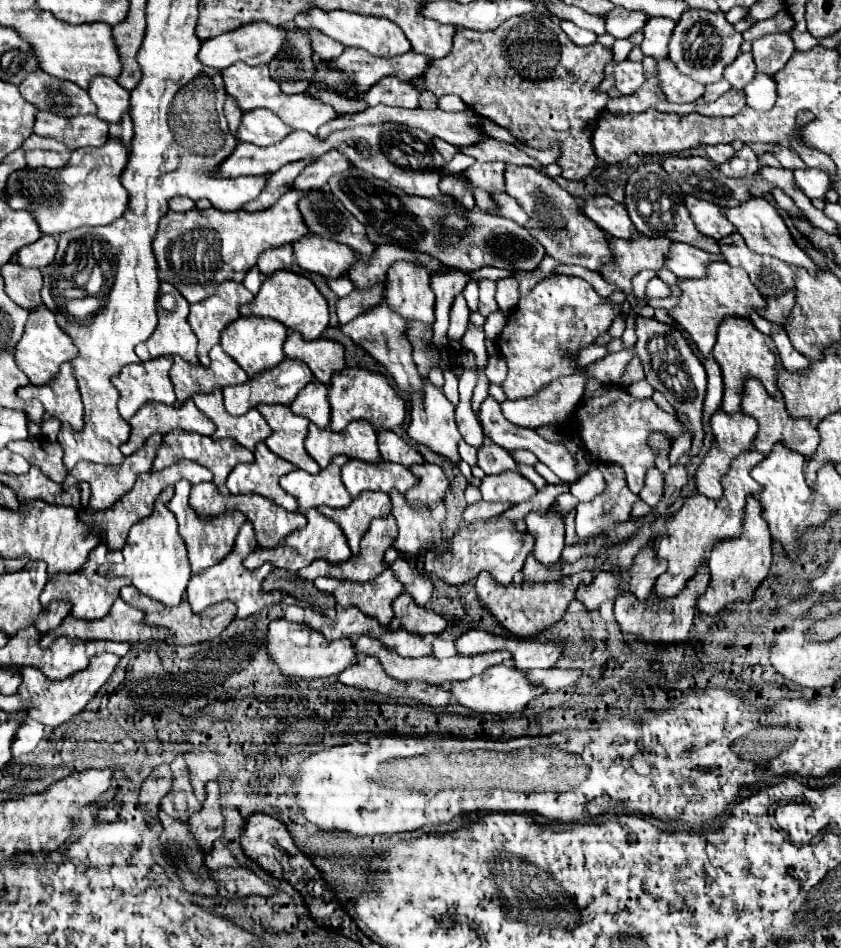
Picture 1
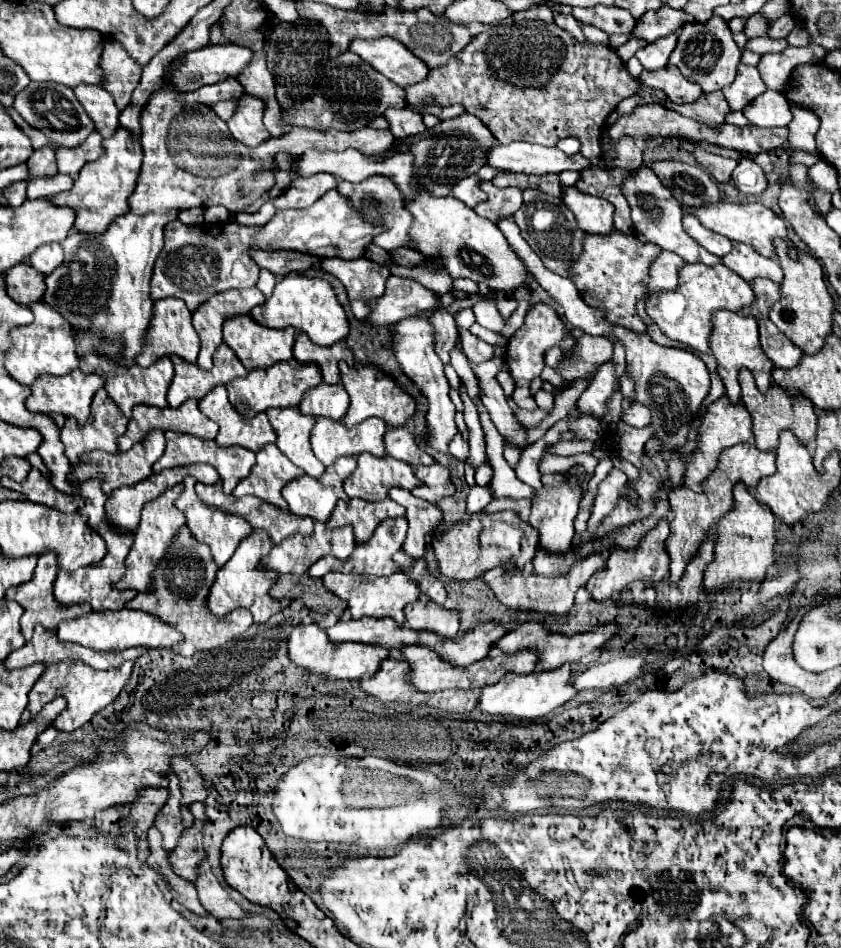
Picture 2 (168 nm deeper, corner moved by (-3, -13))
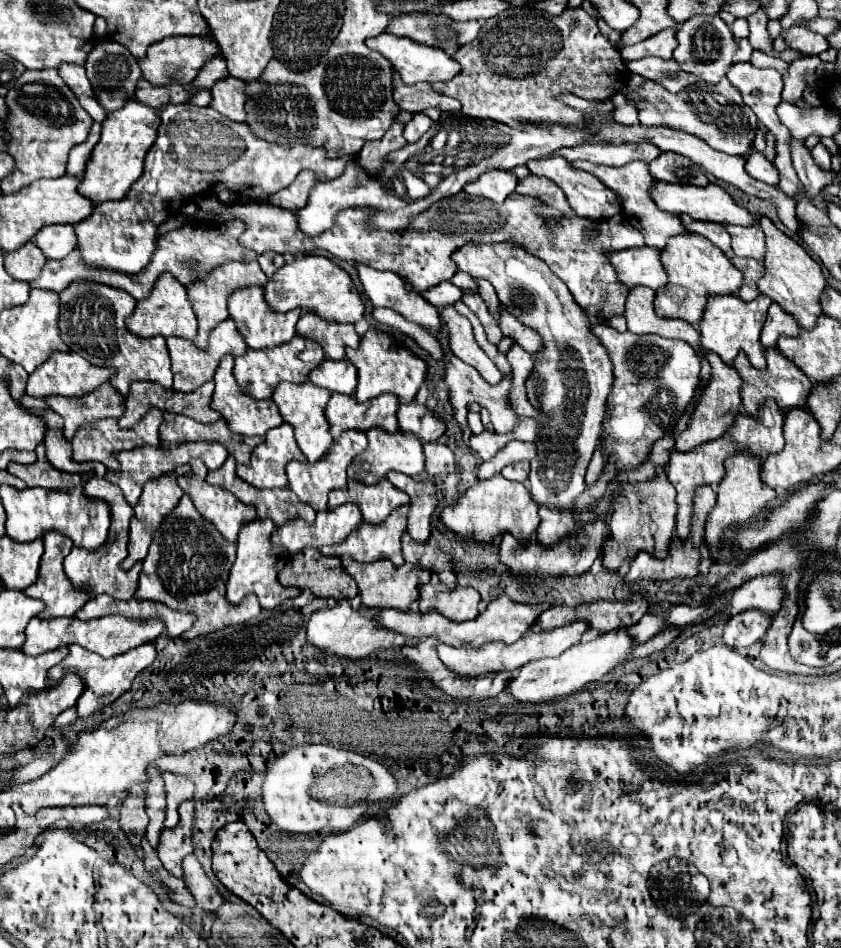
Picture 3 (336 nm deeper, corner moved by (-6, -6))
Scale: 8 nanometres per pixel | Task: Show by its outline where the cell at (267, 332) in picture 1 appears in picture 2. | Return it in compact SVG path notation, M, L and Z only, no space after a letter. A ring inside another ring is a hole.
M240 314L240 318L228 318L228 322L224 322L224 342L234 350L246 370L268 368L280 360L290 360L294 340L296 330L268 330L258 322L252 322L250 314Z

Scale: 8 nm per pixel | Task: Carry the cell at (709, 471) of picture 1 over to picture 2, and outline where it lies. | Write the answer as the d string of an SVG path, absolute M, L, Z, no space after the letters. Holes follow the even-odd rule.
M728 396L718 398L716 402L712 402L702 418L700 430L698 430L698 442L696 448L692 450L690 460L686 462L686 474L684 474L684 484L696 492L702 490L702 480L706 480L710 476L710 472L716 468L718 464L718 456L724 448L736 446L740 442L750 442L752 440L752 418L750 412L744 408L742 402L728 402Z

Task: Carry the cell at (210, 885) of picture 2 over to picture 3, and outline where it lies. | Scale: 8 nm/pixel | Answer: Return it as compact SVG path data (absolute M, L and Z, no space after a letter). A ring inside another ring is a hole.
M193 853L187 855L187 859L183 859L183 873L185 873L183 879L185 879L189 891L193 893L197 907L201 907L203 911L217 911L225 903L219 889L205 875L201 863L197 861L197 857Z

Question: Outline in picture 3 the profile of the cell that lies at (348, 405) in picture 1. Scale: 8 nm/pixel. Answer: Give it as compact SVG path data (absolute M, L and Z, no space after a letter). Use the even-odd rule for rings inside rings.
M369 329L365 337L361 339L359 347L356 349L346 347L345 356L357 369L357 389L355 389L355 399L357 403L365 403L369 399L375 399L383 393L393 393L397 395L399 403L411 403L419 391L419 387L425 381L425 369L427 363L409 351L397 347L393 339L385 333L379 333L375 329Z

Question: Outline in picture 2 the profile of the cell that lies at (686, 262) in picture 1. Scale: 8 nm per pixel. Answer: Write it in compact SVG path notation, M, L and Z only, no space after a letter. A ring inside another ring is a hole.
M668 250L660 252L660 256L656 258L656 262L652 262L652 270L650 270L650 282L648 282L648 290L646 290L646 298L650 294L662 292L662 290L676 290L678 286L678 270L684 264L684 260L678 254L672 254Z

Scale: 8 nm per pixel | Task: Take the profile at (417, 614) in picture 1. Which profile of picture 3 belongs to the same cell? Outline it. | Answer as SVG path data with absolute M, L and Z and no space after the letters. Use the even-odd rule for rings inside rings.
M427 583L427 585L419 587L419 611L427 613L427 611L435 609L455 623L475 619L479 601L481 601L479 593L471 587L467 587L467 589L457 587L453 591L449 591L441 583L439 585Z

